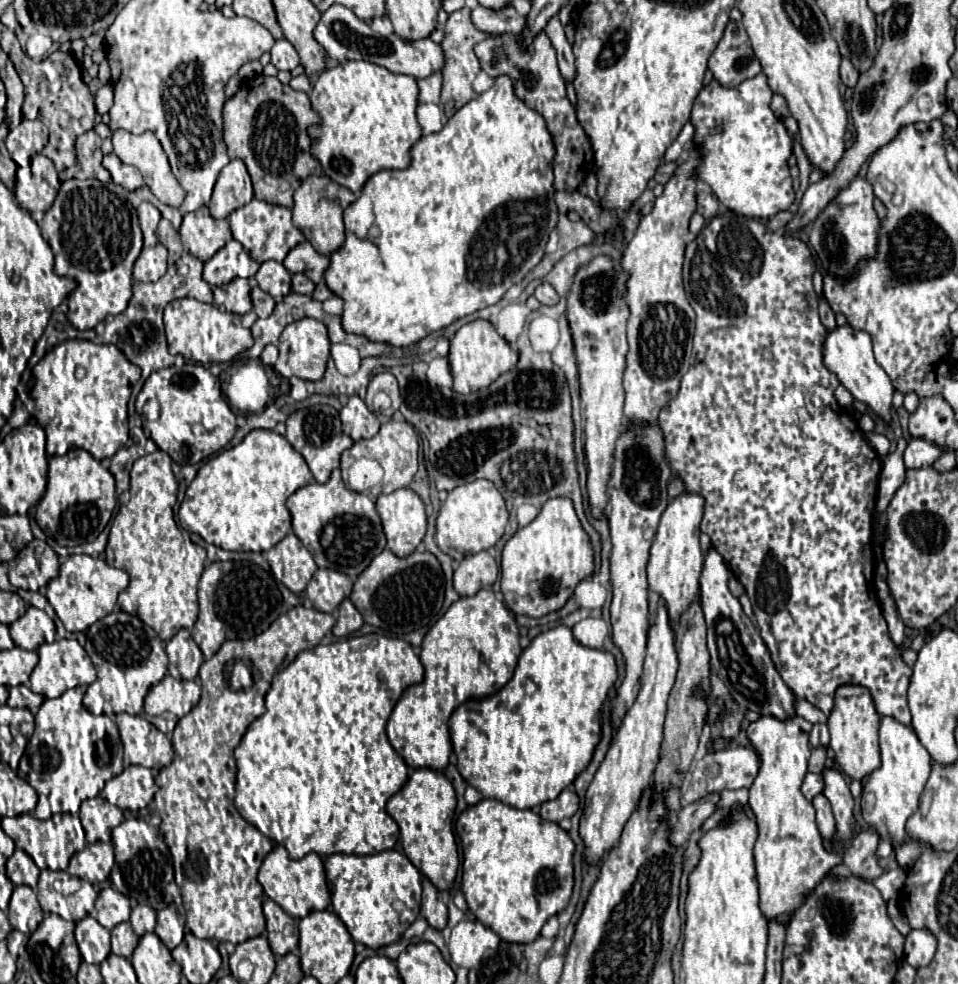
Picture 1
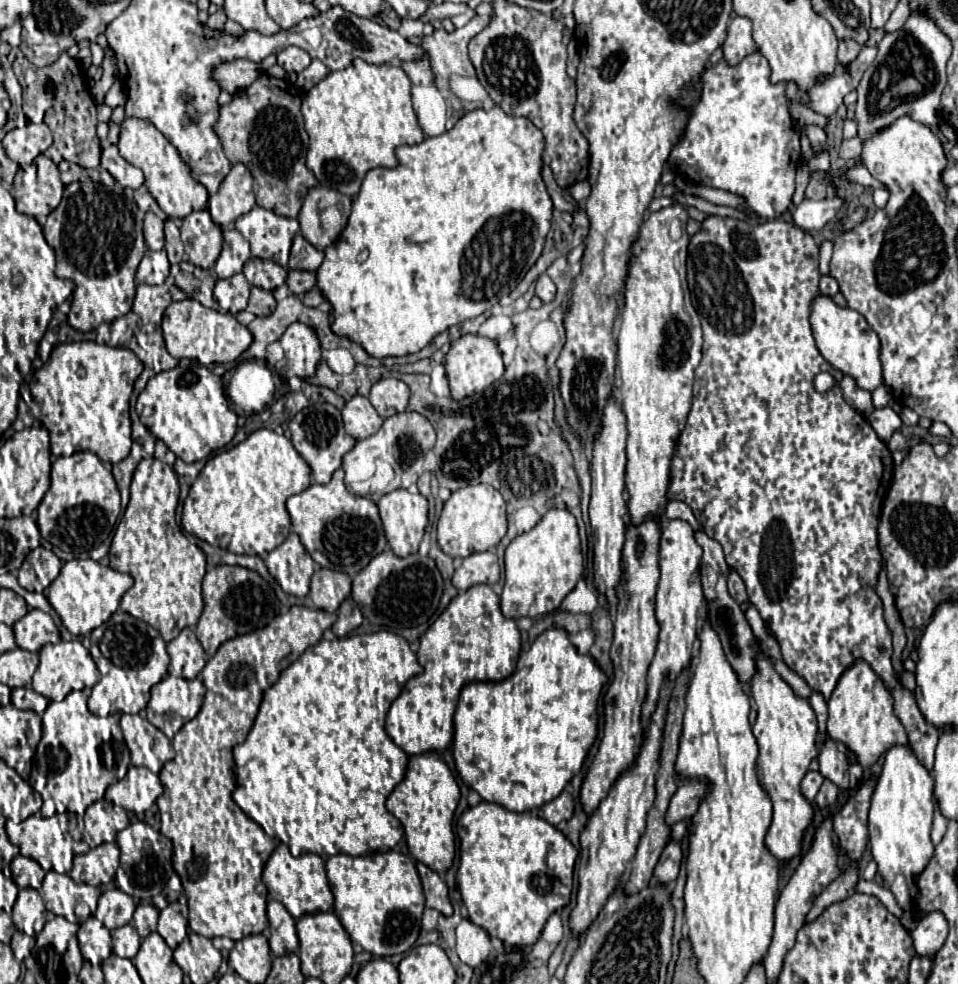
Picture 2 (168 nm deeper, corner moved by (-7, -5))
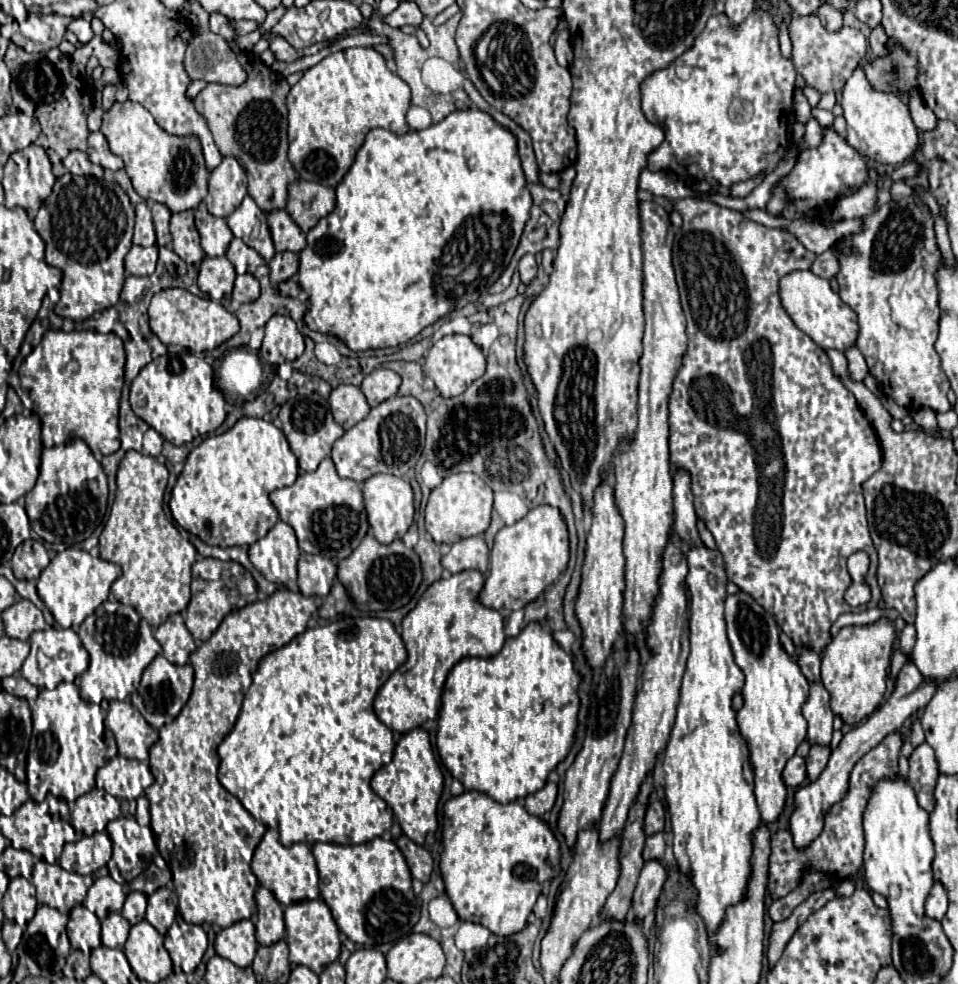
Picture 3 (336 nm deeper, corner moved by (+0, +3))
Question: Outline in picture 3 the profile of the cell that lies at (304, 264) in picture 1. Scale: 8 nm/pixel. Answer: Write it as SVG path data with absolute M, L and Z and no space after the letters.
M270 210L266 212L266 222L274 240L276 252L300 252L306 246L306 234L292 222L286 210Z

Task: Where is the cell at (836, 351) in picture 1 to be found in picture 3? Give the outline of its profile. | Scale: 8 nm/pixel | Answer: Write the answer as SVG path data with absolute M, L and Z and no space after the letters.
M794 270L780 278L780 300L792 322L806 332L820 348L844 350L856 342L856 314L852 308L840 300L840 296L830 288L828 280L816 276L810 270Z

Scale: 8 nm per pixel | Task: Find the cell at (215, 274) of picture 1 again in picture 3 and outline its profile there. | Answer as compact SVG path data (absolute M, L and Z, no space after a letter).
M208 216L204 224L200 224L200 230L204 230L204 236L200 232L200 244L206 252L206 256L224 256L228 250L228 242L232 240L232 232L224 218Z

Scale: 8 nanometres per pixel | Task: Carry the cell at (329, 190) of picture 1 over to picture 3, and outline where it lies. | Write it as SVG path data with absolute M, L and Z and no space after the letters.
M298 180L288 186L288 202L286 212L292 216L292 220L308 232L332 206L336 204L336 196L332 188L320 186L318 182L306 182Z

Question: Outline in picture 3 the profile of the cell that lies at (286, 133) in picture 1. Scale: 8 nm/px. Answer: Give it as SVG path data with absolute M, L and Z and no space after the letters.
M230 40L228 46L236 52L242 68L248 72L246 82L240 86L206 84L206 88L196 96L194 106L206 118L220 154L234 156L242 164L248 176L248 194L254 198L254 202L262 210L284 208L288 184L298 180L294 166L288 162L286 94L290 86L280 74L272 72L258 56L242 52L236 40Z

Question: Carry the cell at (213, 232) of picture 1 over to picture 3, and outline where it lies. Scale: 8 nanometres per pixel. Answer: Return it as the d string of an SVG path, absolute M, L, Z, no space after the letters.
M194 210L172 214L170 234L172 234L172 248L184 262L188 264L202 262L204 250L200 246L200 236L194 226Z

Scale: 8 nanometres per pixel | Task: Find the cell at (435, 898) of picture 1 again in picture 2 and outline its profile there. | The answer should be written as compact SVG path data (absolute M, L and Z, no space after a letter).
M417 864L421 882L423 882L423 890L425 890L425 898L427 898L427 908L437 910L443 916L451 916L453 914L453 906L449 900L449 892L445 882L441 880L439 874L435 874L431 868Z

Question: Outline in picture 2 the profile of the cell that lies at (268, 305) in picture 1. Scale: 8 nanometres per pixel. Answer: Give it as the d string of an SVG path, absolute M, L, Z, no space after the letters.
M257 286L251 288L251 298L249 298L249 306L247 306L249 312L253 312L255 316L271 316L275 312L275 306L277 306L277 302L273 298L273 292L257 288Z

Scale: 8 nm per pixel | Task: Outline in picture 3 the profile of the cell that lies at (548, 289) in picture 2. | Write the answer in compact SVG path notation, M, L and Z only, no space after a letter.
M524 254L524 256L520 258L518 270L520 270L522 282L528 284L532 278L536 278L536 258L534 258L532 254Z

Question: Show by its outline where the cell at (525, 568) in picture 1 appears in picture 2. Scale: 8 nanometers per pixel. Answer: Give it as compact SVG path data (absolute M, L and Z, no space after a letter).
M551 508L539 524L519 534L505 550L505 586L501 594L501 610L507 618L543 616L555 612L563 598L575 588L583 576L583 554L577 520L569 510Z

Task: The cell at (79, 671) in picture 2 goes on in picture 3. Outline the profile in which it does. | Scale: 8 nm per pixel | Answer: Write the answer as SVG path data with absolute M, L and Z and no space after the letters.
M52 626L34 632L30 636L30 656L22 664L20 674L38 688L56 688L60 682L74 682L88 668L88 652L84 650L78 634L74 630L56 630Z

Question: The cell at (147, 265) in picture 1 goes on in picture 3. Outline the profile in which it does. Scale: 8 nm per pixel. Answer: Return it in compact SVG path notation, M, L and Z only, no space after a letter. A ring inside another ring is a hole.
M132 246L130 250L132 250L132 254L126 254L126 260L124 260L126 274L132 274L132 276L154 274L156 260L158 260L158 248L156 246L150 246L150 248ZM136 254L140 254L140 258L136 258Z

